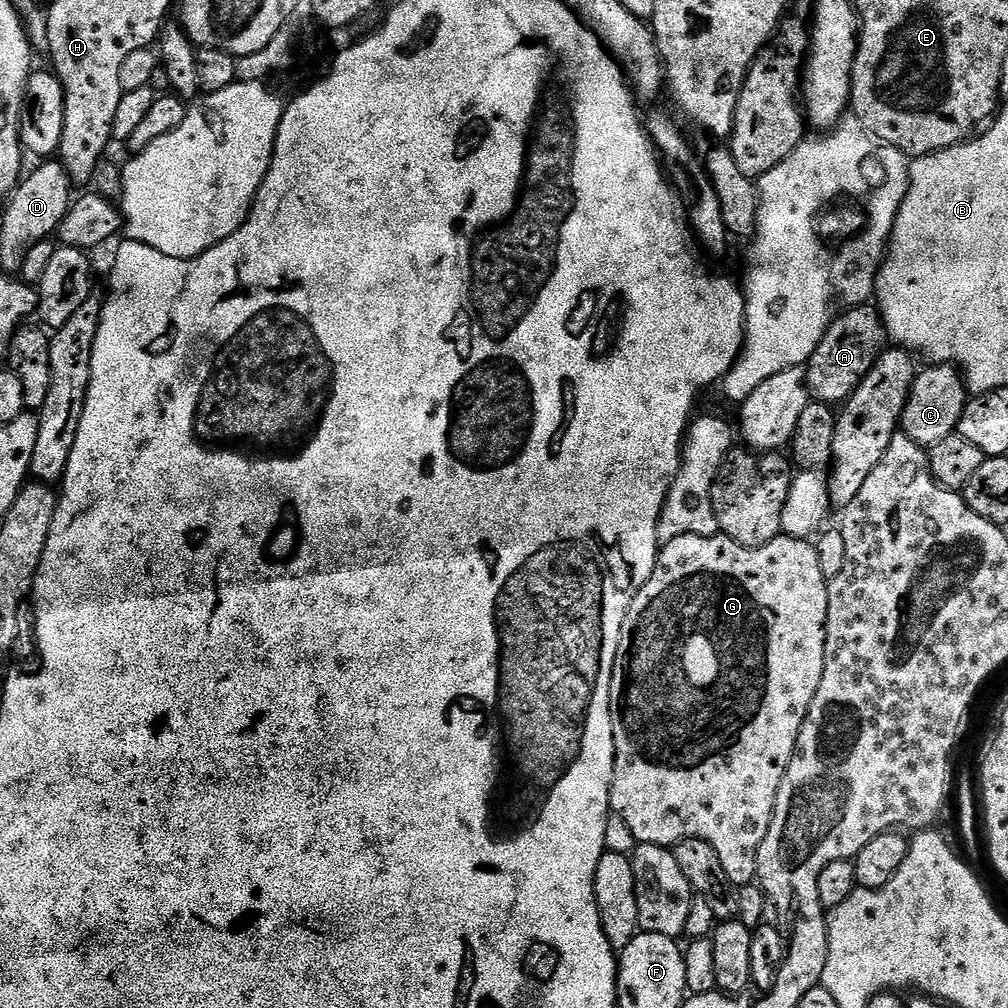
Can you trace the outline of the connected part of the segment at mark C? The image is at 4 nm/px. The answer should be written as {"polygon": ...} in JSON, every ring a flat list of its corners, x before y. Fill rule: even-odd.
{"polygon":[[950,364,924,367,916,373,916,381,900,419,900,428,903,435,927,450,934,446,934,442,942,442,942,438,953,435,959,429,962,410,968,405,970,393,959,368]]}

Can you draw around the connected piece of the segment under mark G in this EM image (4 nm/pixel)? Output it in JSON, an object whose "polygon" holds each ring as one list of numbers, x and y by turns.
{"polygon":[[682,534,682,538,674,538,674,542,666,542,656,553,656,565,652,576,638,590,630,610,626,614,626,622,622,622,622,638,618,642,618,654,612,671,612,685,610,686,610,718,614,730,614,750,616,751,616,765,612,775,612,803,611,811,634,830,634,838,637,844,657,844,663,848,672,848,682,840,701,840,710,842,722,858,722,867,726,869,726,875,734,885,751,884,756,880,758,870,758,850,766,838,766,830,770,830,772,811,778,798,778,786,782,786,782,778,786,778,786,770,792,761,792,755,798,742,798,734,802,730,802,722,810,710,810,702,814,702,814,694,818,694,818,682,822,682,822,670,824,669,824,651,826,650,826,622,828,621,828,579,822,574,822,566,818,562,818,550,811,539,799,536,778,535,766,546,761,548,747,548,738,542,734,542,726,535,699,536,698,534]]}

